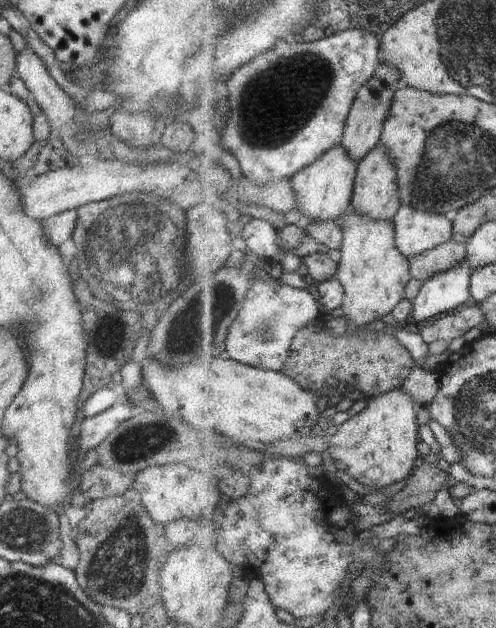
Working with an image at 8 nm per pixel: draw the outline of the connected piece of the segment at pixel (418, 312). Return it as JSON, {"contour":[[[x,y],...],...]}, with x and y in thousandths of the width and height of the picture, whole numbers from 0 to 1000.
{"contour":[[[940,412],[925,425],[881,436],[853,451],[847,470],[833,481],[833,513],[851,516],[899,497],[915,497],[954,473],[950,439],[956,427]]]}

